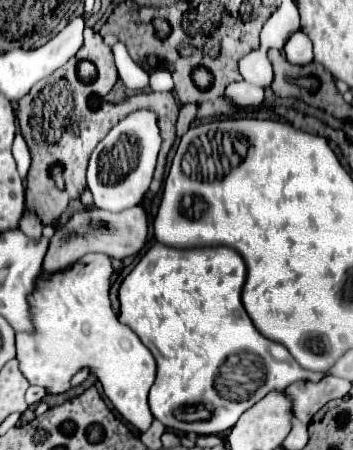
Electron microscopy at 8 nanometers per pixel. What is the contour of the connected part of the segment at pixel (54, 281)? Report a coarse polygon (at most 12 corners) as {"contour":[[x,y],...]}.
{"contour":[[86,254],[30,296],[16,334],[30,384],[84,366],[146,432],[156,362],[110,306],[112,262]]}

